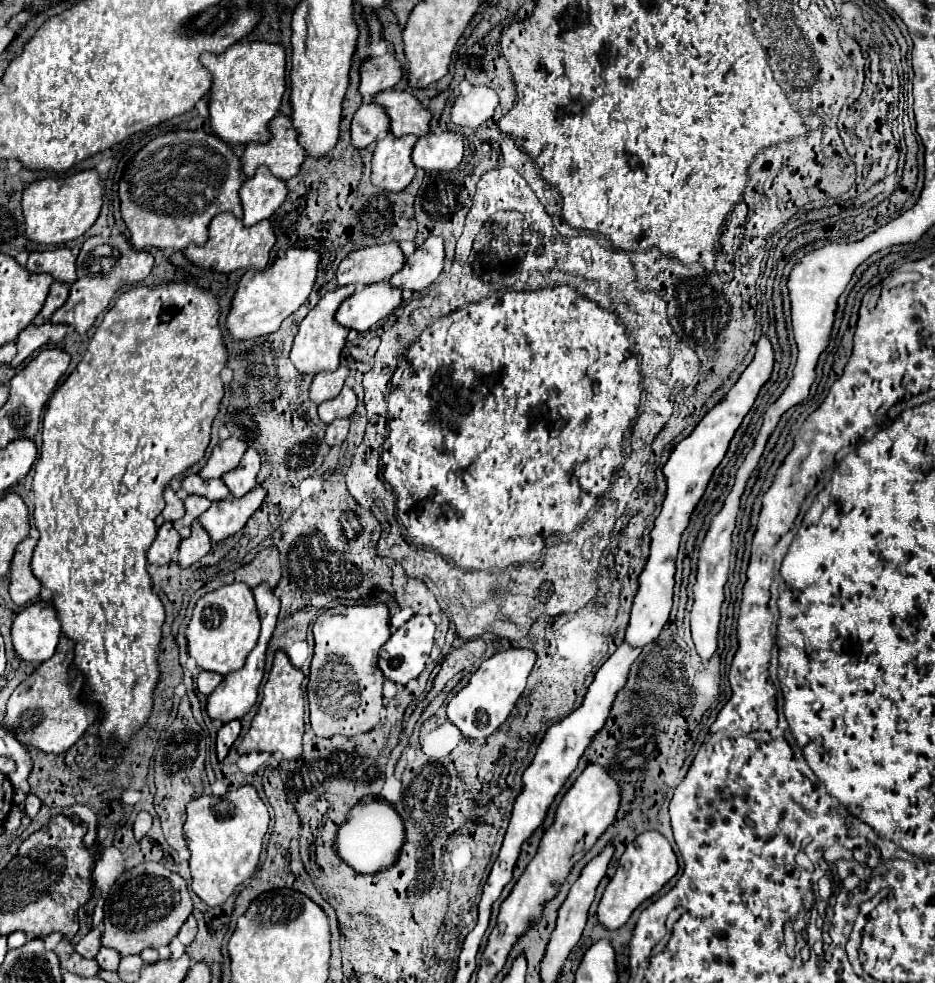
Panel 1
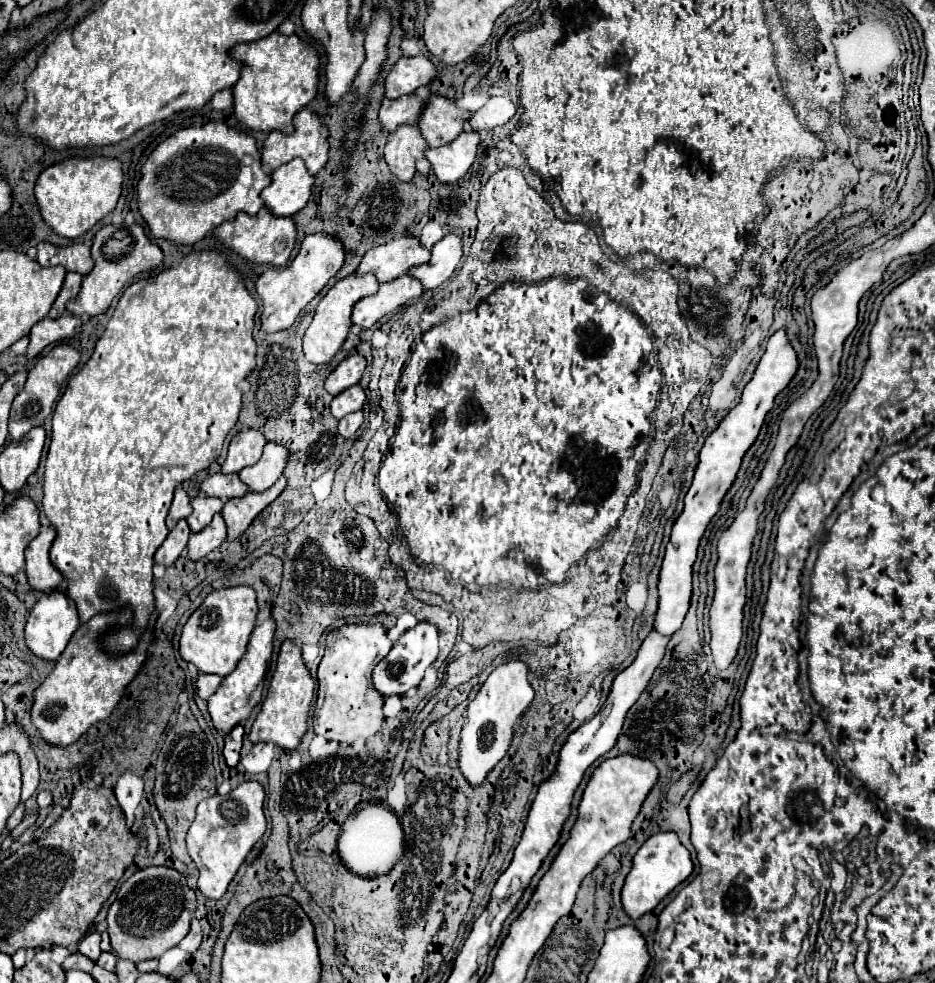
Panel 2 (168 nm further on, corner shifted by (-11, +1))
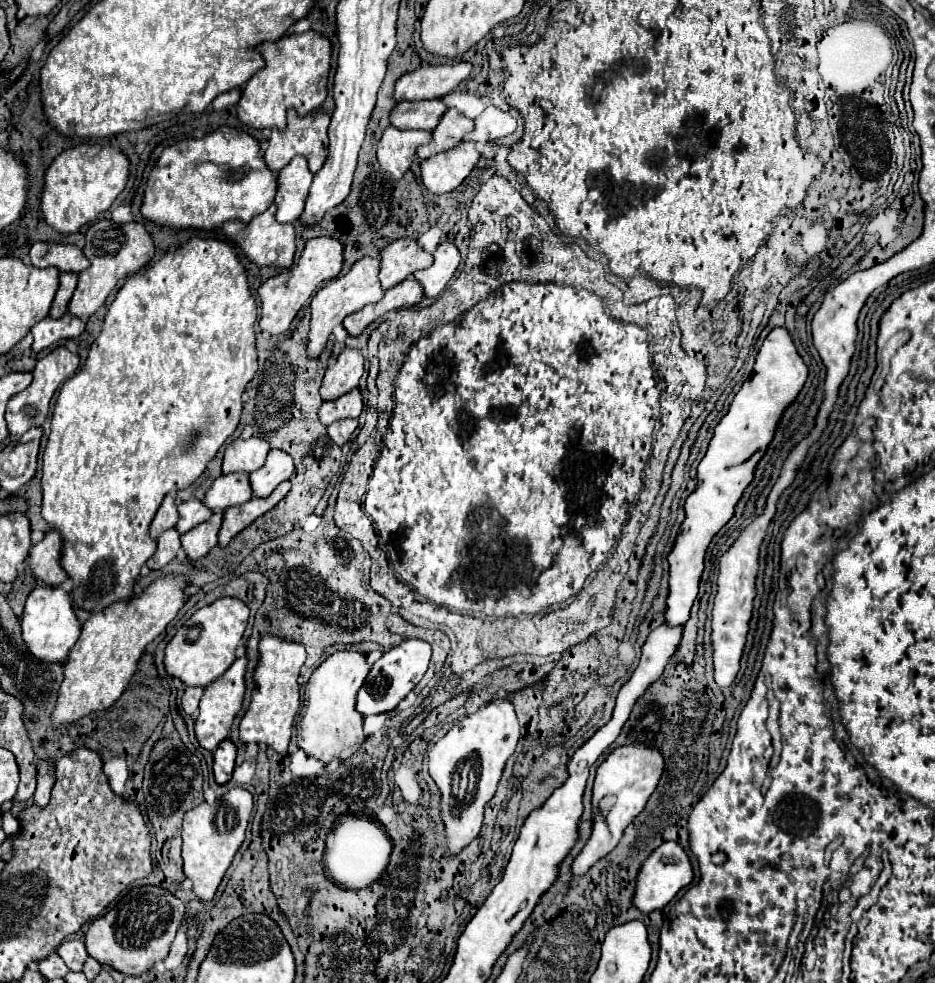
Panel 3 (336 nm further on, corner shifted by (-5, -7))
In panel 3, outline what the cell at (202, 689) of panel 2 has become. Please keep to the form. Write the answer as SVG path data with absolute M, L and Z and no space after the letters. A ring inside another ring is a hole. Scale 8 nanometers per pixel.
M186 688L184 696L182 696L182 708L186 714L194 714L198 710L198 702L200 702L200 696L204 694L204 688Z

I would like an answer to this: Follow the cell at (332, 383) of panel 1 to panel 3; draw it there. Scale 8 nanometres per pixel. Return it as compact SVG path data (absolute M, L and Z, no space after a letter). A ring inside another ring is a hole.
M344 350L334 366L328 366L322 380L320 394L324 400L334 400L350 390L358 388L358 380L364 374L364 358L356 350Z

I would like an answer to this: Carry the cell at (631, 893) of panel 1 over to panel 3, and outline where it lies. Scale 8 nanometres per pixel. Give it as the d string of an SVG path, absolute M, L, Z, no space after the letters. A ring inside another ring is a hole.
M666 842L662 846L658 846L646 858L646 864L642 866L642 872L638 872L638 884L636 884L636 890L634 890L634 908L638 908L642 914L650 914L654 910L660 910L680 892L680 888L688 886L690 880L692 880L692 866L690 866L690 860L688 860L684 848L676 842ZM664 856L676 856L676 862L666 864L662 860Z

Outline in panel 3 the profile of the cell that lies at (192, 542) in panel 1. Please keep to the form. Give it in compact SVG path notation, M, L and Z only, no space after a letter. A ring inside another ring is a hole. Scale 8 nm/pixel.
M216 512L208 522L196 526L194 530L182 536L182 548L188 560L198 560L206 556L218 544L216 534L220 530L220 524L222 524L222 512Z

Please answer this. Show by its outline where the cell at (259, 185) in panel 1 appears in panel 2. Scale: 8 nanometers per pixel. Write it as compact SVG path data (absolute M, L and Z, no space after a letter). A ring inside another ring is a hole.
M294 158L272 172L272 184L262 190L262 198L274 216L292 216L308 204L312 186L314 176L308 174L304 160Z

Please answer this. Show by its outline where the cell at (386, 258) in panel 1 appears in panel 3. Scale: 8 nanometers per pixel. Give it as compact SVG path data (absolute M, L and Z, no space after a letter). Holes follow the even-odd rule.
M400 238L378 252L380 260L380 284L384 290L400 284L416 270L424 270L432 264L432 254L424 252L416 240Z

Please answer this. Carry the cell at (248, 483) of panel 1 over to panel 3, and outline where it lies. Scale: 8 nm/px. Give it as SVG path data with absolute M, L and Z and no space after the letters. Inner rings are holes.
M270 450L268 452L268 460L266 464L250 474L250 486L252 486L252 494L258 498L266 498L272 494L272 490L288 480L294 472L294 462L292 458L282 452L282 450Z

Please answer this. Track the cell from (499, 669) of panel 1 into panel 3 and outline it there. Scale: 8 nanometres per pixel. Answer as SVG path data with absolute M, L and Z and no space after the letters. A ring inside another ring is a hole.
M496 698L484 708L460 720L444 738L428 752L428 770L442 792L442 818L448 834L448 850L460 852L470 844L482 826L482 814L488 800L494 796L506 760L514 754L520 738L520 726L514 714L514 704L508 698ZM456 784L462 788L462 798L456 796Z

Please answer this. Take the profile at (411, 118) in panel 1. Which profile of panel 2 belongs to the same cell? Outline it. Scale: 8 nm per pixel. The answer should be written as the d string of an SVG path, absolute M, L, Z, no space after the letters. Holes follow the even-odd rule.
M430 96L418 126L422 130L428 146L444 146L464 132L464 124L470 120L472 112L460 110L456 102L444 96Z

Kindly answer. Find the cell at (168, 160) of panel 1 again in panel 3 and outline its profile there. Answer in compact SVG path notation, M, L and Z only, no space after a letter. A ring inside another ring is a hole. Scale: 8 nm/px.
M222 126L202 140L182 140L168 146L150 172L142 216L170 232L212 230L224 222L250 222L264 212L276 194L276 176L258 156L260 144L244 130Z

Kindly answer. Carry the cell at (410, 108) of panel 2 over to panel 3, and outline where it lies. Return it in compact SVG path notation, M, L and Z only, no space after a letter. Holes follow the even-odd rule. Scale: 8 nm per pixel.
M442 100L398 102L390 112L390 126L398 130L434 130L446 110L448 106Z

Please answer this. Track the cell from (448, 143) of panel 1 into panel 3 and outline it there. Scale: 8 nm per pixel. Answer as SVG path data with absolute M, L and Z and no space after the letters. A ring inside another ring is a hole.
M460 142L452 150L440 152L420 162L422 184L432 194L452 192L472 172L480 154L472 142Z

